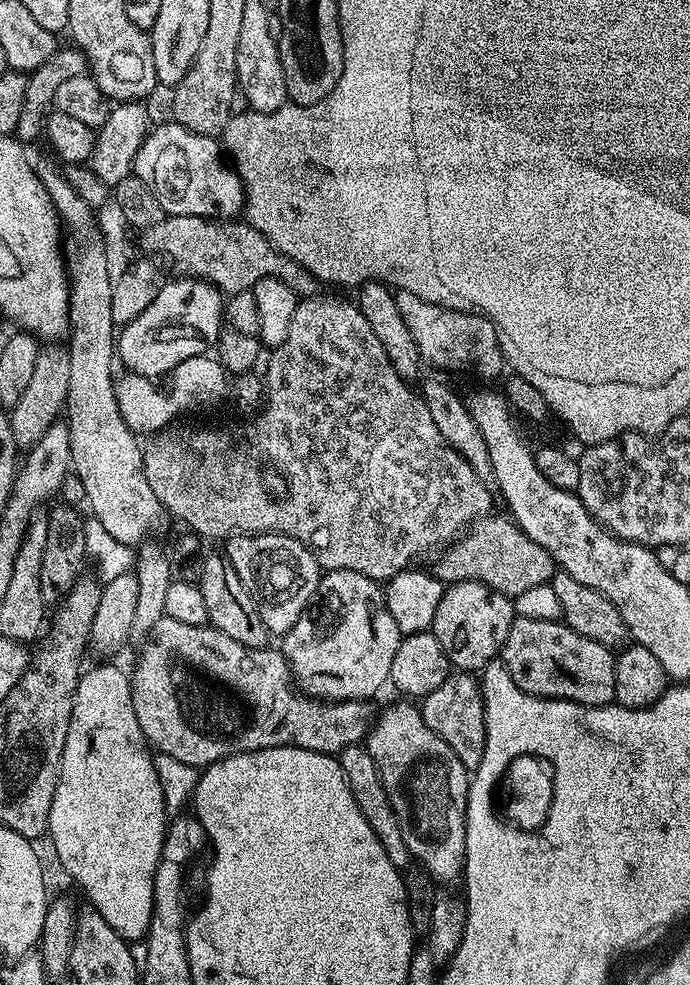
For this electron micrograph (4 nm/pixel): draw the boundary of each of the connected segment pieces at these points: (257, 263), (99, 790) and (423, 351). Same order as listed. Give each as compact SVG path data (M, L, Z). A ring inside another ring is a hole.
M199 216L196 220L188 220L192 224L192 240L188 240L188 248L192 248L192 260L200 264L200 268L208 268L204 280L216 285L224 294L247 292L262 278L278 278L284 280L290 290L296 292L297 297L312 298L317 295L318 281L308 269L303 268L289 256L283 256L272 243L251 224L247 228L224 228L224 252L220 252L220 232L212 228L212 219ZM208 256L220 256L220 264L212 264Z
M104 664L101 668L96 668L92 672L92 680L85 679L82 684L82 694L78 694L74 698L72 703L72 721L68 727L68 733L66 734L66 746L62 750L62 762L60 763L60 773L58 774L58 782L56 783L56 789L54 790L54 802L50 802L50 818L48 819L47 835L52 836L52 844L56 847L56 856L60 859L60 864L66 871L72 875L72 880L78 887L84 891L84 896L91 907L98 910L98 914L102 914L102 918L106 918L106 922L110 922L110 926L118 935L129 942L140 942L145 939L148 933L148 927L151 922L151 910L152 910L152 895L154 894L154 880L155 870L159 865L161 859L161 852L164 846L164 834L166 829L166 813L164 811L164 795L162 794L162 782L158 782L158 770L154 770L154 752L150 747L148 739L142 734L142 726L138 726L138 714L134 714L134 702L132 701L132 682L127 671L123 672L120 668L115 668L112 664Z
M397 291L396 301L398 314L402 314L402 322L406 322L406 330L410 330L421 361L427 367L429 364L444 372L464 372L467 368L476 368L477 374L484 380L499 381L505 375L506 361L498 330L488 317L475 312L459 312L442 304L431 304L418 298L418 294L409 292Z

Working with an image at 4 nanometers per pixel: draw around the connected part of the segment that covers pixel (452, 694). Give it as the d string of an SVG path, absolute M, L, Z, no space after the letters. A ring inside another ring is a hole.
M449 675L438 690L423 697L419 709L426 726L440 734L469 770L480 765L484 753L484 699L480 696L480 685L475 675Z

